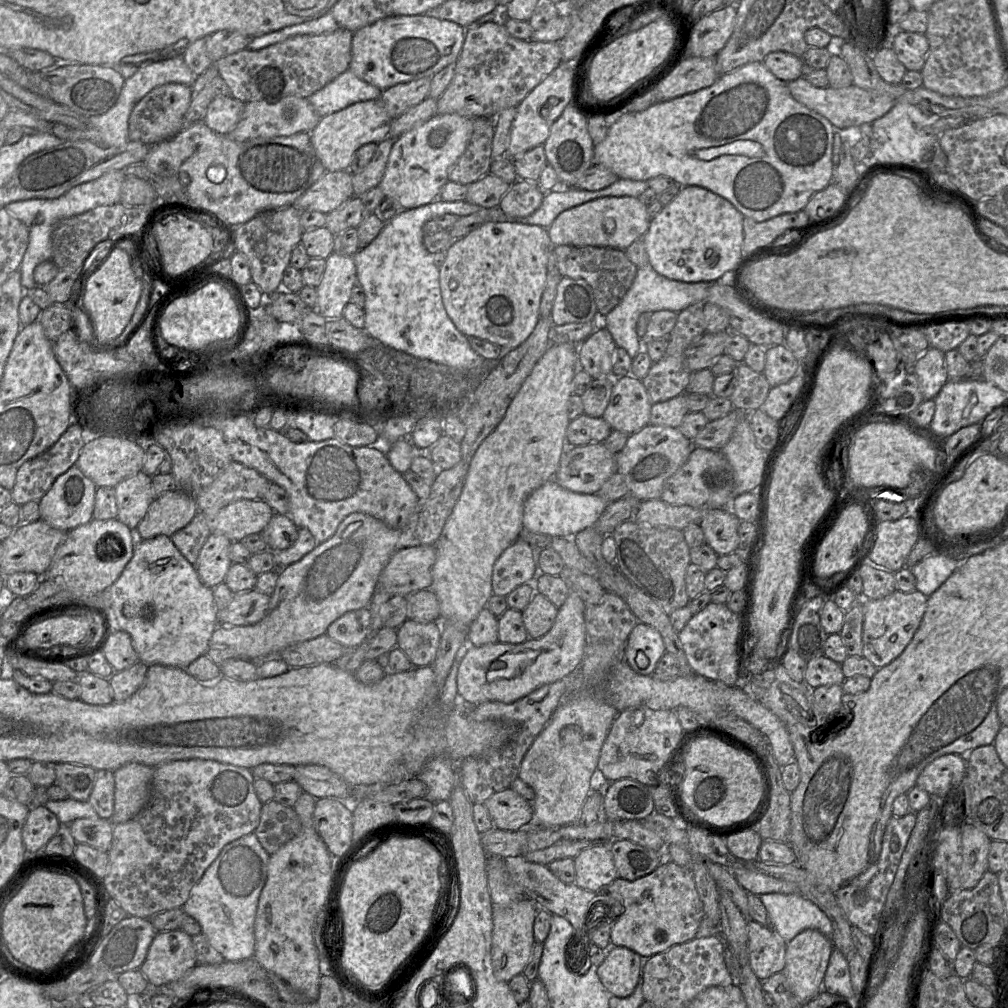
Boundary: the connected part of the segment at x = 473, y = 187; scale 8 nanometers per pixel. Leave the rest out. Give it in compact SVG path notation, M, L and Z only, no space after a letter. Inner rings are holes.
M490 173L467 185L466 201L484 208L497 207L510 184Z

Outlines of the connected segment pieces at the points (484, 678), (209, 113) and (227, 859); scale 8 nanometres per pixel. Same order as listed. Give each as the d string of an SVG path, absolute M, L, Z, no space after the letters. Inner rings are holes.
M574 591L558 609L552 628L542 637L520 644L495 642L466 646L457 674L457 691L467 705L488 701L515 702L537 688L553 683L573 672L584 657L588 643L584 621L586 604Z
M215 95L203 117L213 131L227 135L240 121L245 103L233 96Z
M253 832L230 842L192 887L187 901L181 907L187 915L199 922L202 933L207 936L211 945L221 953L225 961L249 960L255 955L254 923L260 893L267 879L269 857L270 855L261 846Z

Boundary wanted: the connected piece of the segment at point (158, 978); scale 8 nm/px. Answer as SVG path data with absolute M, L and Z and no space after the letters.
M182 929L158 932L139 968L150 987L166 986L197 965L192 937Z

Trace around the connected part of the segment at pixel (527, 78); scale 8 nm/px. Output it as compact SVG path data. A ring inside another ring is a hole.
M501 21L478 22L466 29L462 50L456 61L454 77L437 99L436 114L458 114L463 117L496 117L500 111L517 107L520 102L562 63L559 42L520 40L512 37Z

